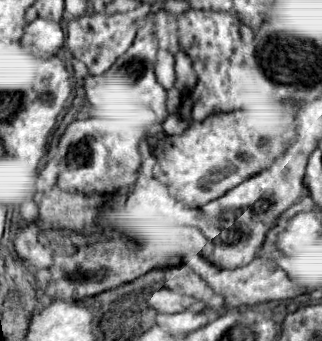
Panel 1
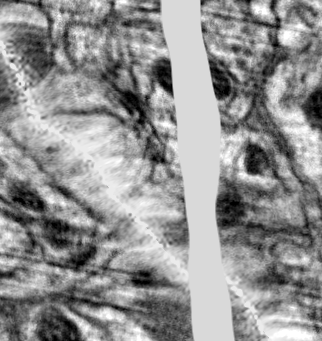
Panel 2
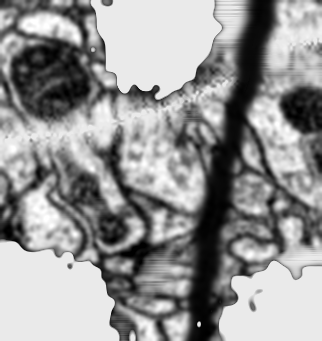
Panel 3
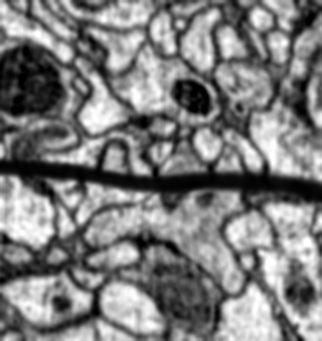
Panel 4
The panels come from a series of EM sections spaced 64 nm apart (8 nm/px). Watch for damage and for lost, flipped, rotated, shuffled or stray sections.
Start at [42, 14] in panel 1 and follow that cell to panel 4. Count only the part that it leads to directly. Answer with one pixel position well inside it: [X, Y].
[261, 19]

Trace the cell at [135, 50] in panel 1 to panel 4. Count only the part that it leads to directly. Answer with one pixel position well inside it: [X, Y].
[156, 86]

